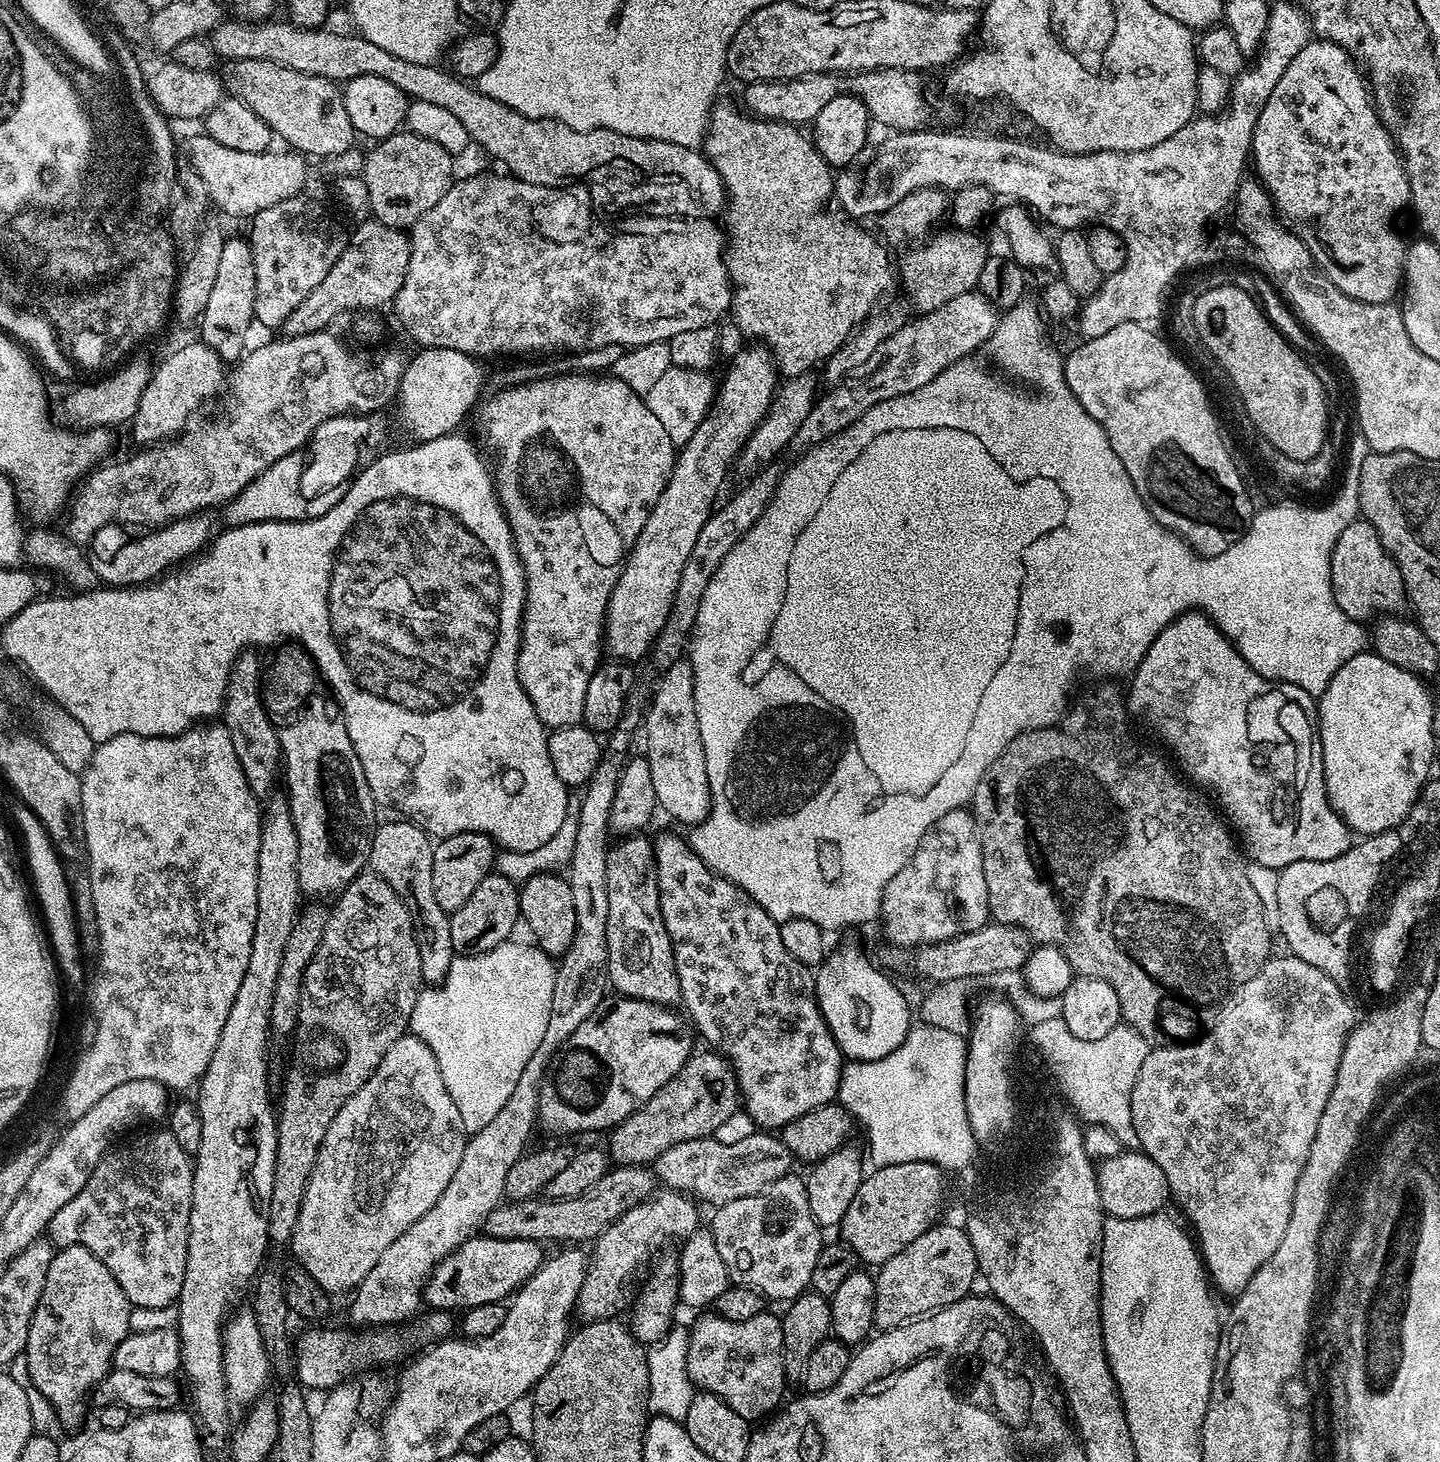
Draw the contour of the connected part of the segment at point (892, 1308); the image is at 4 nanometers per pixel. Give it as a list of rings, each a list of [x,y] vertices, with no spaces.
[[[937,1222],[926,1230],[926,1234],[918,1234],[906,1250],[901,1250],[894,1254],[882,1265],[879,1265],[875,1273],[876,1300],[874,1306],[875,1327],[885,1330],[900,1327],[911,1320],[916,1320],[923,1316],[929,1316],[939,1308],[950,1306],[960,1299],[967,1297],[973,1290],[972,1283],[978,1280],[978,1269],[976,1267],[976,1255],[974,1246],[970,1246],[970,1238],[963,1227],[956,1224],[944,1224]]]

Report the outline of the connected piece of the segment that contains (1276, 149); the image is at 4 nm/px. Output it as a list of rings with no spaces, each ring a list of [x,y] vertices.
[[[1312,38],[1302,50],[1298,50],[1298,54],[1286,66],[1286,74],[1282,74],[1278,86],[1274,86],[1274,94],[1270,94],[1262,114],[1258,114],[1258,122],[1252,135],[1250,160],[1253,165],[1256,163],[1255,175],[1268,189],[1268,195],[1271,196],[1277,213],[1287,221],[1296,236],[1304,240],[1304,245],[1310,250],[1316,267],[1330,278],[1330,282],[1334,282],[1334,286],[1338,286],[1338,290],[1342,290],[1342,294],[1367,304],[1386,304],[1397,299],[1404,282],[1406,240],[1400,237],[1400,232],[1396,229],[1396,219],[1403,208],[1405,211],[1409,207],[1410,182],[1404,169],[1404,160],[1400,157],[1400,149],[1396,147],[1376,112],[1365,73],[1345,48],[1329,40]]]

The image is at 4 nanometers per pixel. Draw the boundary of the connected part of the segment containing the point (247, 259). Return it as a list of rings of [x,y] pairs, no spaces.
[[[229,235],[222,246],[222,254],[218,263],[218,272],[214,277],[214,287],[211,288],[210,298],[207,299],[206,308],[199,316],[200,326],[199,339],[214,354],[218,354],[225,362],[239,361],[245,355],[244,339],[248,336],[248,327],[254,324],[254,298],[256,297],[256,279],[254,278],[254,258],[252,246],[247,239],[240,236]]]

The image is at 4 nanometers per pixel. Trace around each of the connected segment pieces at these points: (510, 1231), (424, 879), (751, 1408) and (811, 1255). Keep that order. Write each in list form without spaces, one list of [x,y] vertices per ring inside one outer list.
[[[622,1164],[613,1167],[604,1177],[594,1185],[590,1186],[588,1192],[578,1194],[577,1197],[562,1198],[561,1200],[552,1200],[549,1198],[533,1198],[530,1200],[508,1200],[501,1202],[487,1216],[482,1224],[483,1231],[494,1238],[518,1238],[519,1240],[535,1240],[545,1242],[544,1240],[557,1240],[560,1246],[580,1246],[587,1242],[595,1241],[597,1236],[609,1228],[626,1210],[638,1206],[646,1199],[657,1187],[658,1181],[654,1175],[653,1169],[648,1166],[638,1164]]]
[[[395,819],[389,824],[381,823],[372,833],[368,864],[371,871],[382,877],[394,890],[394,894],[398,894],[398,898],[404,900],[418,942],[421,981],[428,986],[439,986],[448,977],[454,953],[450,942],[449,913],[444,912],[442,906],[438,906],[438,901],[434,899],[434,874],[432,873],[434,840],[411,820]]]
[[[760,1312],[750,1318],[750,1322],[741,1324],[709,1314],[696,1325],[691,1325],[688,1334],[686,1370],[689,1380],[699,1391],[722,1398],[730,1410],[742,1414],[742,1418],[749,1422],[759,1421],[775,1413],[784,1400],[784,1327],[781,1317],[776,1314],[771,1316],[770,1312]]]
[[[789,1174],[778,1178],[758,1194],[734,1198],[715,1212],[710,1231],[732,1284],[746,1286],[769,1301],[791,1302],[805,1293],[822,1247],[822,1229],[810,1214],[806,1183],[801,1177]]]

